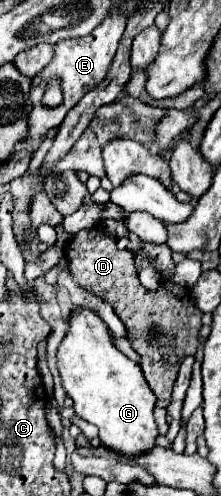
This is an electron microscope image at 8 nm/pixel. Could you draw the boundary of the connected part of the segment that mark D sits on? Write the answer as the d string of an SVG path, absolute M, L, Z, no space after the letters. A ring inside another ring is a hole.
M101 226L77 232L65 246L71 274L77 284L93 290L97 296L101 296L105 302L113 306L115 314L121 318L121 322L127 328L127 338L131 340L133 350L141 356L141 370L145 374L149 388L157 396L157 406L167 408L181 360L187 354L197 352L203 312L193 306L189 290L173 284L171 280L161 282L161 286L153 292L145 290L139 284L137 270L133 264L133 254L129 250L119 250L115 240L117 238L107 234L105 228ZM151 330L155 338L147 340L147 334Z

